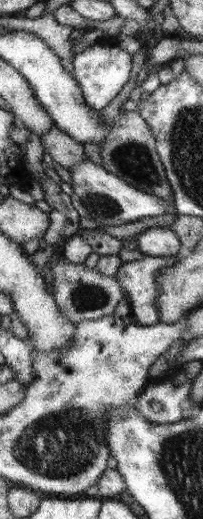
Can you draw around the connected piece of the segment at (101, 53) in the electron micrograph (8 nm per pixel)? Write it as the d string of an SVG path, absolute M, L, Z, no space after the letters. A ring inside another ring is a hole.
M96 41L85 51L73 56L72 75L77 80L83 98L89 107L101 112L122 91L125 84L131 79L132 55L121 47L109 47L101 41Z

